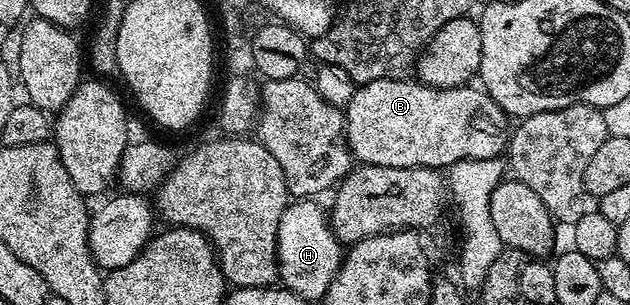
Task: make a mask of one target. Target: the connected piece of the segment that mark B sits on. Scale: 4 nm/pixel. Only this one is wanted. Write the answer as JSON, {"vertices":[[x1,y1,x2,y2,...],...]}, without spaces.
{"vertices":[[396,76,362,83,355,95,348,100,345,107,347,149,351,151,356,163,393,168,449,168,453,163,466,162,469,158,494,158,504,153,509,142,508,119,486,90,474,90,474,85,471,84,439,90,435,86,425,86,418,80,402,82,403,80]]}

